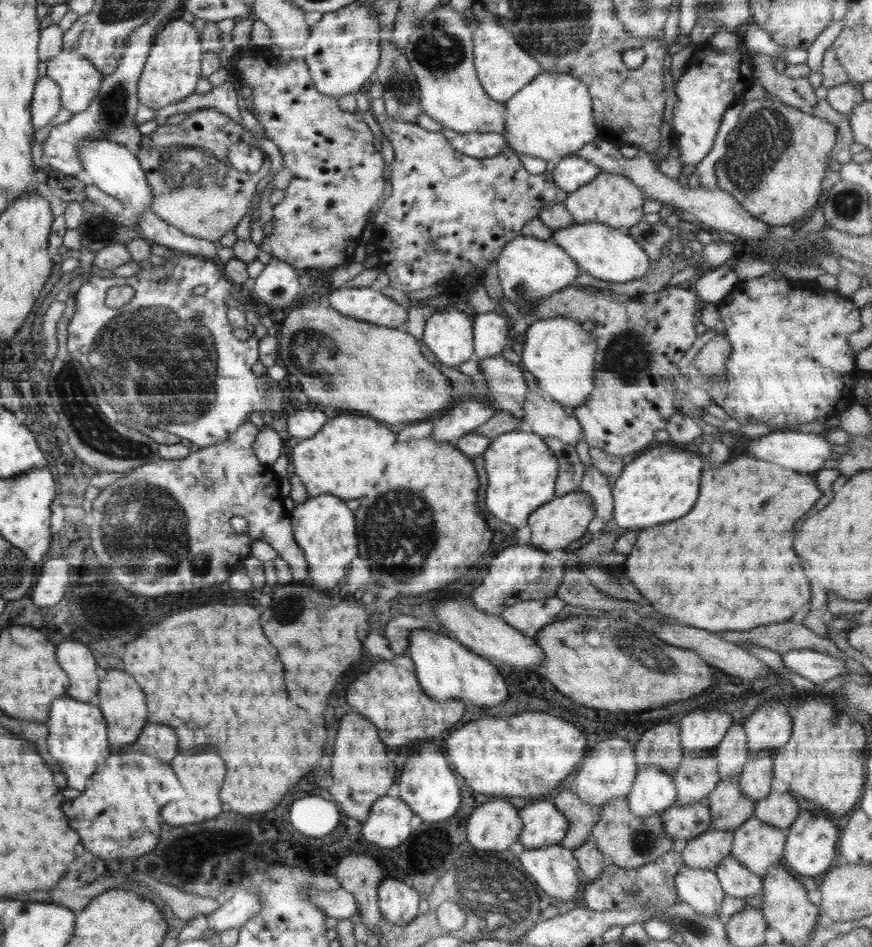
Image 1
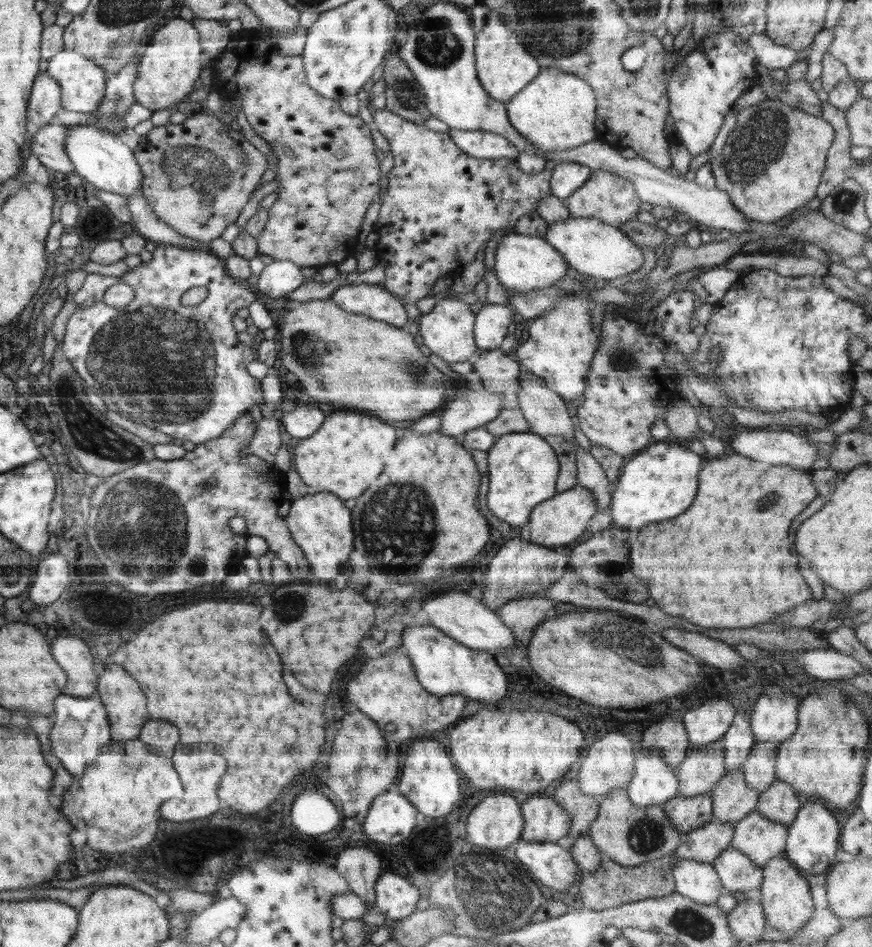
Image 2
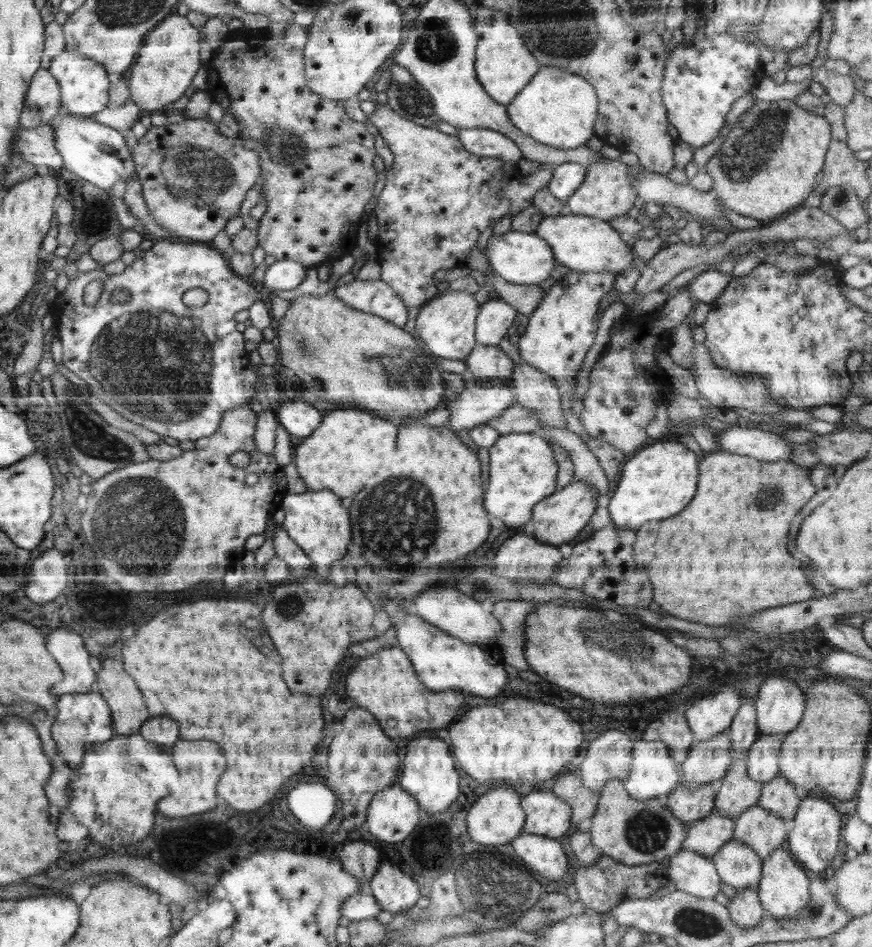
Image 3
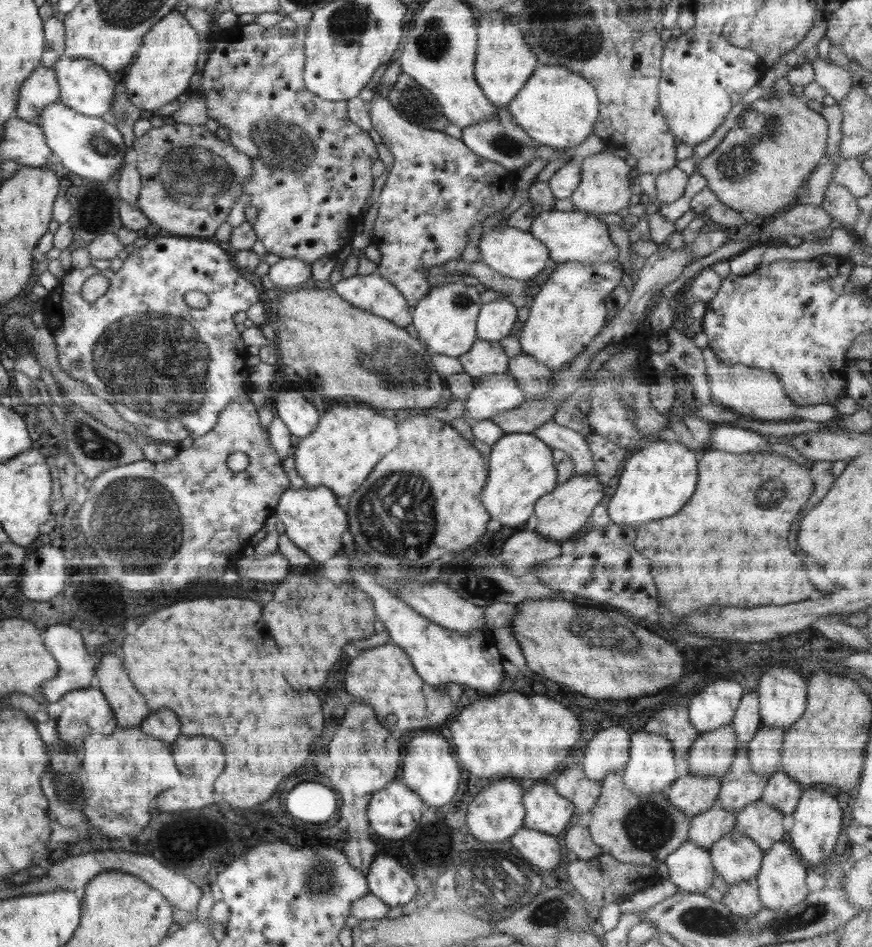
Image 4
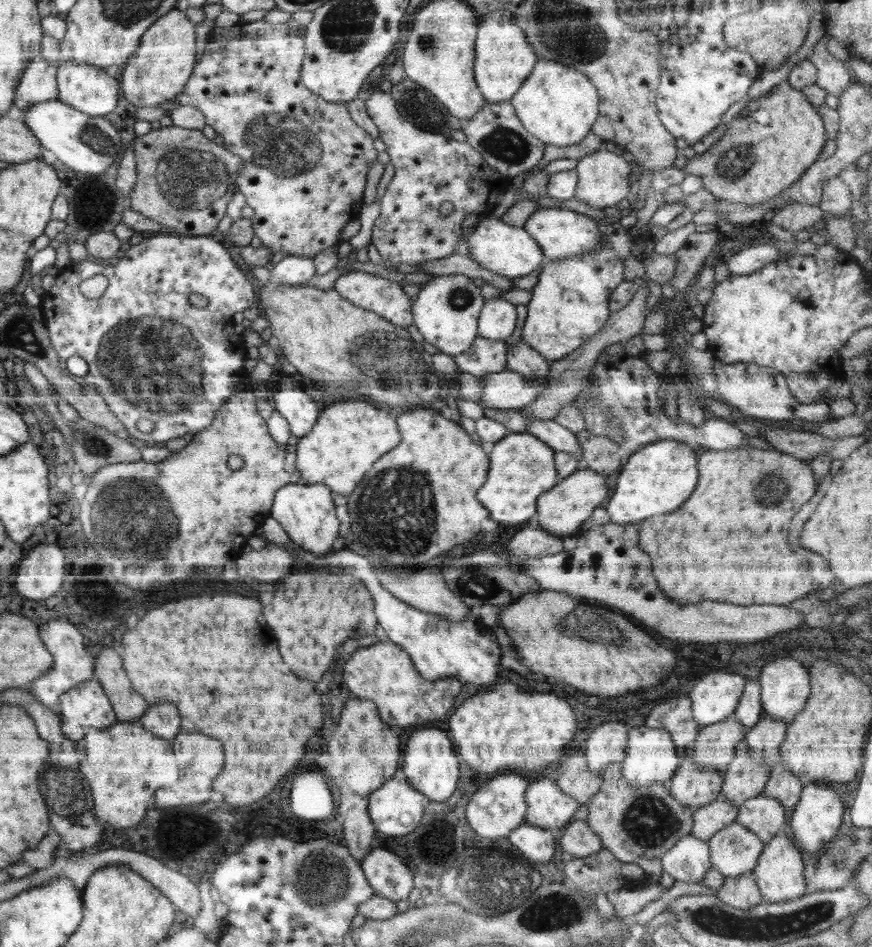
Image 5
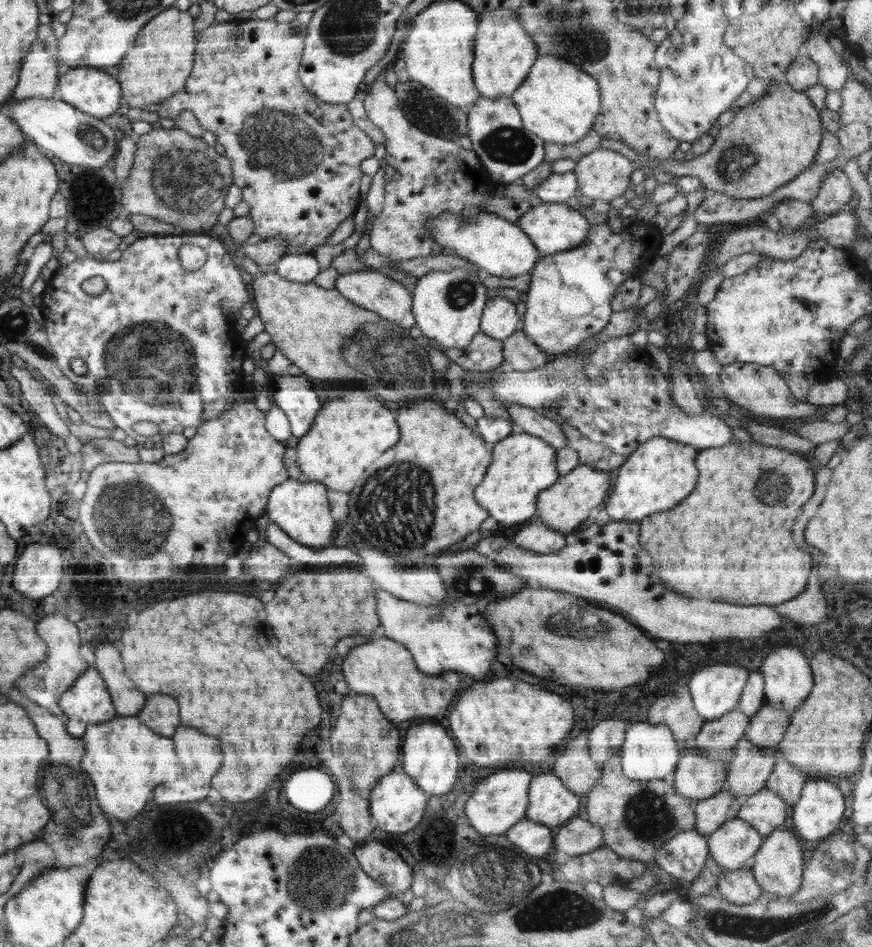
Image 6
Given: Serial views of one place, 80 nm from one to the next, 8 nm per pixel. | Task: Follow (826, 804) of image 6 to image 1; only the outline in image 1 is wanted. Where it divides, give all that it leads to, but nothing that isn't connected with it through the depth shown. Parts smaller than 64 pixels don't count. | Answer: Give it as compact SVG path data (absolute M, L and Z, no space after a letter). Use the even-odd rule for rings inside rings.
M800 811L796 820L786 830L789 833L787 834L782 864L792 874L820 878L837 863L838 830L832 824L832 819L829 820L824 814L816 811Z

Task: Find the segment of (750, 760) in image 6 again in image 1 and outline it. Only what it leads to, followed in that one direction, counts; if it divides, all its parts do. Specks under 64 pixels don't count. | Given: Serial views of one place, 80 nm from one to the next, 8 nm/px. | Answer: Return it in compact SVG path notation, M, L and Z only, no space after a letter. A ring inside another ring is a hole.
M738 776L720 779L704 800L711 812L711 828L716 830L733 831L755 811L755 804L745 797Z

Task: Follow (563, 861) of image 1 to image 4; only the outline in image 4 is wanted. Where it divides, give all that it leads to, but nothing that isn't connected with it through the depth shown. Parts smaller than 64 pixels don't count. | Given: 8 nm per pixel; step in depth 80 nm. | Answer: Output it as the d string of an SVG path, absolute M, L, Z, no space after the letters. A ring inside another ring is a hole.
M522 827L510 838L510 842L532 864L542 866L542 870L555 870L561 860L561 847L556 837L550 834Z

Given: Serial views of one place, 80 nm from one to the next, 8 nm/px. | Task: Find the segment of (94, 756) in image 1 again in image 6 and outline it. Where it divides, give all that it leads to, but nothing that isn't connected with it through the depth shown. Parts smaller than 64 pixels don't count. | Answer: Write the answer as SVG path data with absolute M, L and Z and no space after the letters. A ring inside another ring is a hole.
M94 666L84 671L76 679L76 682L72 684L70 690L65 692L64 695L61 695L59 705L65 715L63 718L66 720L67 731L75 737L81 737L83 735L87 724L103 723L118 714L107 685L100 672Z

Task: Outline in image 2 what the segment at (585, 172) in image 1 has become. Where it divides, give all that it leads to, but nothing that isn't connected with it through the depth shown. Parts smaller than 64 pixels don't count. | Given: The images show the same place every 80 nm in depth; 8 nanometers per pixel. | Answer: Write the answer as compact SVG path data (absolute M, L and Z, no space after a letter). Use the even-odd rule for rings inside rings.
M576 162L558 164L551 175L551 194L565 200L588 180L592 171Z

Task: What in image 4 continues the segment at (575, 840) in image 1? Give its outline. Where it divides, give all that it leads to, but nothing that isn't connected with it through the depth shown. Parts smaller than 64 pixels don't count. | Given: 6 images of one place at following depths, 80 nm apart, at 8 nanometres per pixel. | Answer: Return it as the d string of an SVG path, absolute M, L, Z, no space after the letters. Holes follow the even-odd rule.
M581 762L565 765L562 768L561 774L556 778L554 788L556 792L559 792L563 797L569 798L574 803L574 812L576 816L581 816L590 811L601 793L601 783L590 780L584 774L583 764Z

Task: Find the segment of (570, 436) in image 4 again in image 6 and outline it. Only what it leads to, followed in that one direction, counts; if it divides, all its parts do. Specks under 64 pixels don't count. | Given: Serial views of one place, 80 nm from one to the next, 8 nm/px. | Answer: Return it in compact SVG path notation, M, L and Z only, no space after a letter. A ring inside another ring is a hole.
M509 404L505 405L505 407L512 417L512 424L516 430L540 437L556 450L568 447L567 438L562 432L562 428L551 416L519 404Z

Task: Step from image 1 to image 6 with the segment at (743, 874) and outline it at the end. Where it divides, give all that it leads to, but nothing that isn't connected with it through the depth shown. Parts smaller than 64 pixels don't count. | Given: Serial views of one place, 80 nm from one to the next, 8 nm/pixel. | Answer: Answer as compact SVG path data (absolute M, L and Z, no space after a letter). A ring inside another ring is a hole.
M738 817L724 821L706 838L709 856L728 872L750 868L764 840L751 824Z

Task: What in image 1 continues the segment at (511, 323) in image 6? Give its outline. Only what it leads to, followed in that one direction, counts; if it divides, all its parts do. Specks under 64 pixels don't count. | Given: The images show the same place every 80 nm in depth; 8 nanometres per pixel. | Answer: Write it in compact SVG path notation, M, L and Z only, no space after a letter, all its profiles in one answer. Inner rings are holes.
M500 309L475 315L473 341L478 361L502 355L510 324L511 320Z

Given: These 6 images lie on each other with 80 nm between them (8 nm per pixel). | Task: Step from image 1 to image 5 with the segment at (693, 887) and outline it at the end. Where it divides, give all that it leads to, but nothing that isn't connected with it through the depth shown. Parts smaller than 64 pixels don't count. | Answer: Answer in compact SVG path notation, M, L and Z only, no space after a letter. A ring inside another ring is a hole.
M691 834L680 838L672 848L662 856L661 866L675 881L688 884L700 884L712 867L709 846L704 840L698 840Z

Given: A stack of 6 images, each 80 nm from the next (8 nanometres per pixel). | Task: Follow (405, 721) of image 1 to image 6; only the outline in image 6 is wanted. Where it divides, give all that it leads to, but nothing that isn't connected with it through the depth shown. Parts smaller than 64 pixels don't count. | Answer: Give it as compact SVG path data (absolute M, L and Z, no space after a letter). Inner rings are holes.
M386 636L370 639L366 644L352 648L342 670L351 692L374 696L384 718L392 724L445 712L454 696L458 695L461 679L460 674L454 671L444 671L439 675L423 673L406 647Z

